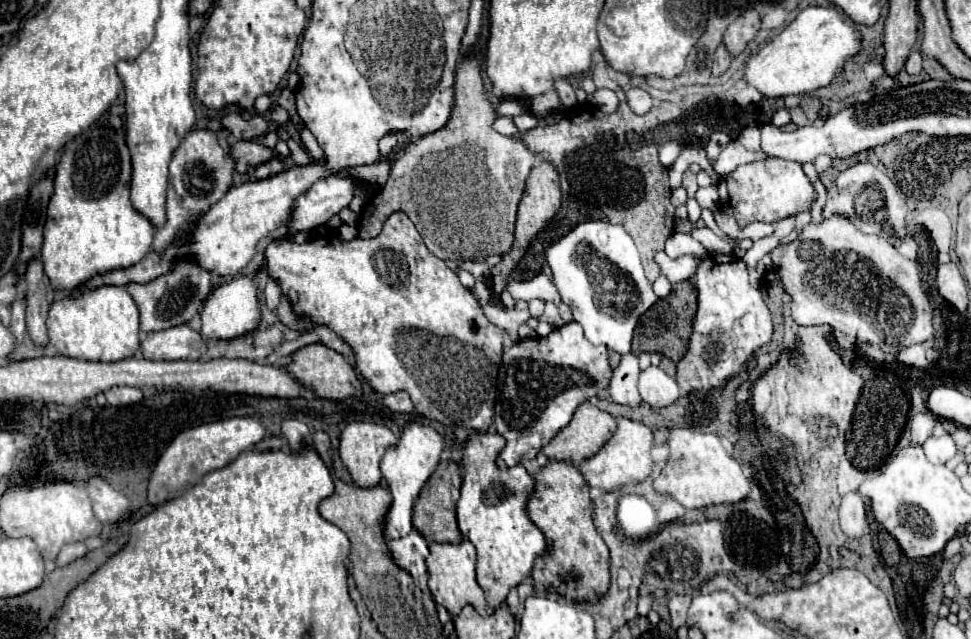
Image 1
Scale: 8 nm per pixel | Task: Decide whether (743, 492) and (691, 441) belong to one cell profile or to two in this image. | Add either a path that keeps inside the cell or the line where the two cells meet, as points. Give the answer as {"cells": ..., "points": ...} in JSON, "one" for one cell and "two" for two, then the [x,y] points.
{"cells":"one","points":[[721,466]]}

